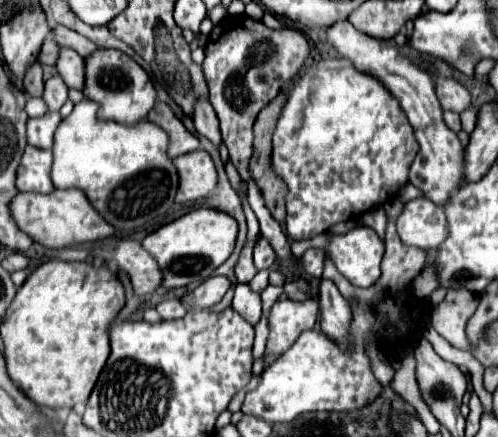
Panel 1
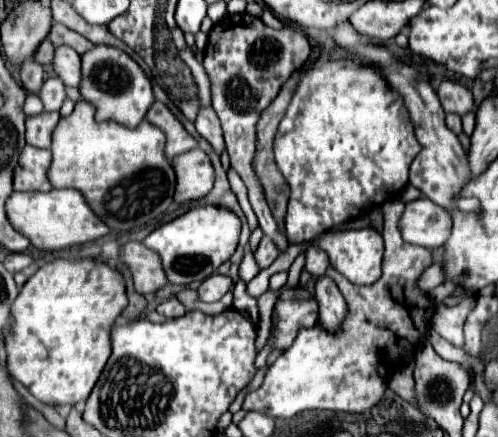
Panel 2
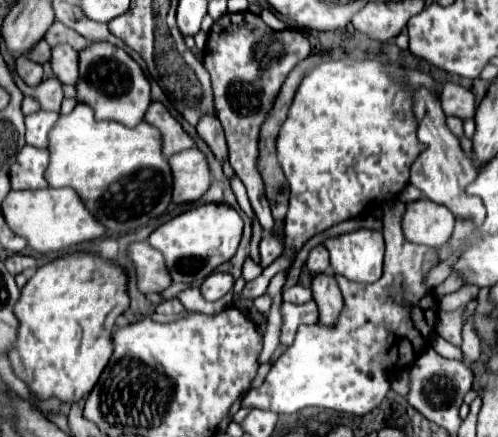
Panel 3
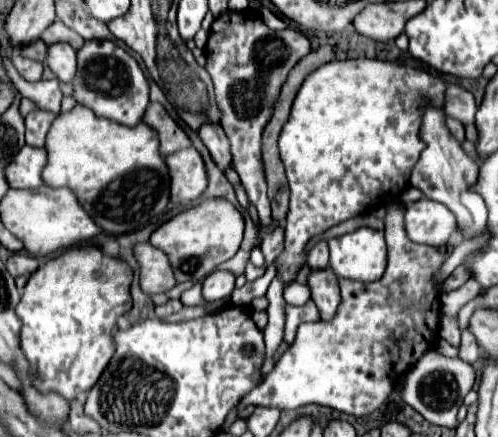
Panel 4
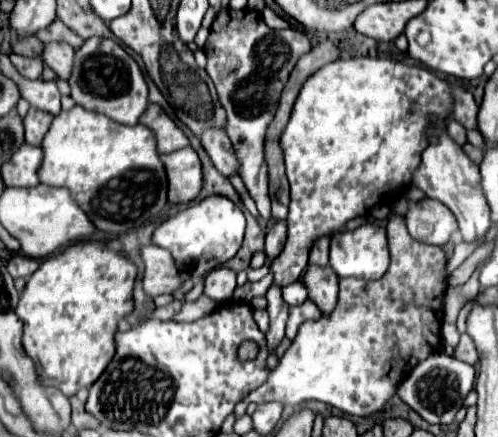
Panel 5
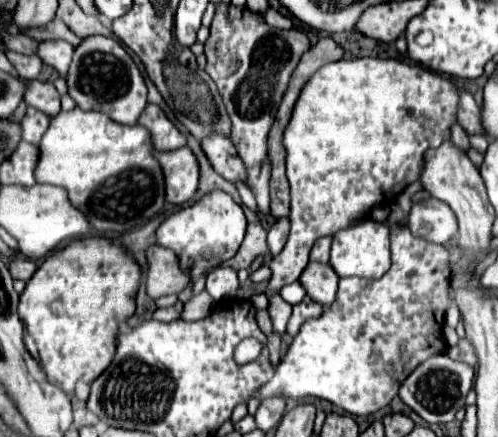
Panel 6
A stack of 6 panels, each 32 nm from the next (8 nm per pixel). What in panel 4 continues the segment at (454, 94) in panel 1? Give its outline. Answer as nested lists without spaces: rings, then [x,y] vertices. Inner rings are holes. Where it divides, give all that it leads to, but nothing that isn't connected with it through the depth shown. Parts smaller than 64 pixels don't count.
[[[448,84],[446,86],[444,112],[446,112],[446,116],[458,118],[462,124],[474,122],[474,114],[476,114],[474,96],[458,84]]]

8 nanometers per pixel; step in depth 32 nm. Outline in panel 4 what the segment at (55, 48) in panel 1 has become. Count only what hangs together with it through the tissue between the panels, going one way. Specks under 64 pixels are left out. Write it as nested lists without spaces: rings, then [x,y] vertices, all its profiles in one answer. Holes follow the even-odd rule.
[[[34,40],[30,46],[26,46],[20,54],[38,62],[46,62],[46,52],[48,52],[48,44],[44,40]]]

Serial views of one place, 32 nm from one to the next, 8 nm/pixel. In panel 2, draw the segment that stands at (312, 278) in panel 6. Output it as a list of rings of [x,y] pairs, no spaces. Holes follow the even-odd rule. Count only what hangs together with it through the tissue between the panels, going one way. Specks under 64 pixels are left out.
[[[328,276],[318,278],[316,300],[320,306],[320,326],[332,334],[338,334],[344,324],[342,320],[346,320],[348,306],[332,278],[328,278]]]

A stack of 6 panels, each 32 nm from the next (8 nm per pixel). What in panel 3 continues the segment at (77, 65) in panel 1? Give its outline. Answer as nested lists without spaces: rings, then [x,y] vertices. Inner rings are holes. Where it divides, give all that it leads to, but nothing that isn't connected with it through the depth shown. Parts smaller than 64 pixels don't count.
[[[68,44],[54,46],[50,66],[62,84],[76,86],[80,74],[78,74],[78,54],[74,48],[68,48]]]

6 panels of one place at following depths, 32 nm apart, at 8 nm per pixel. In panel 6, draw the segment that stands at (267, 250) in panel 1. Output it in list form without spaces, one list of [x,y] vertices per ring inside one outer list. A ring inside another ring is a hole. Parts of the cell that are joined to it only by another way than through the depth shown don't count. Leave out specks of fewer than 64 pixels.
[[[278,218],[278,220],[272,224],[272,228],[268,230],[268,248],[270,248],[270,254],[272,254],[272,256],[280,254],[280,250],[284,248],[286,238],[288,238],[288,230],[290,230],[288,218]]]

